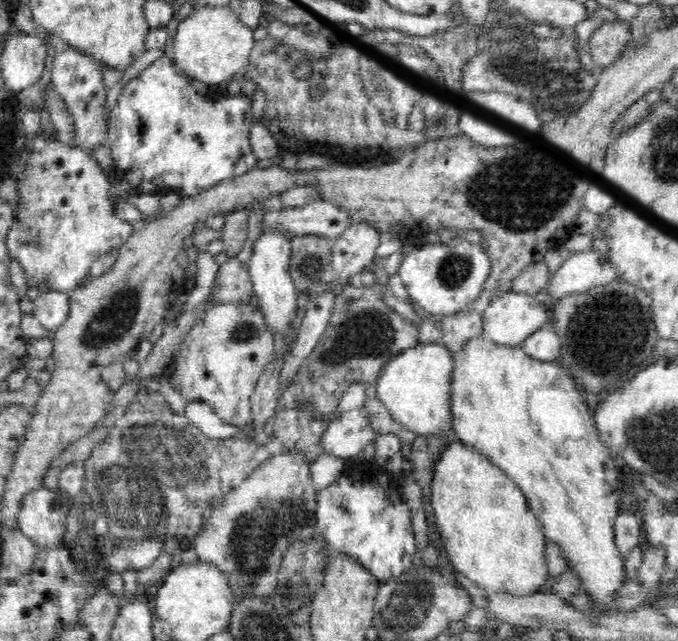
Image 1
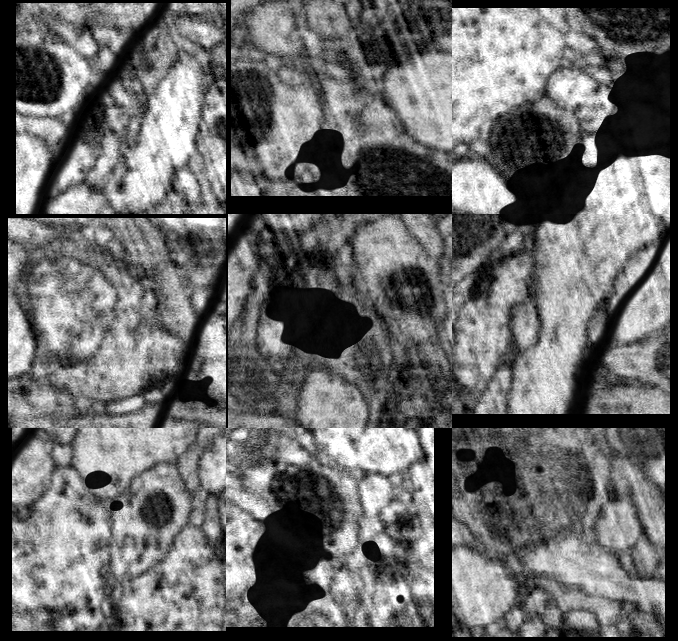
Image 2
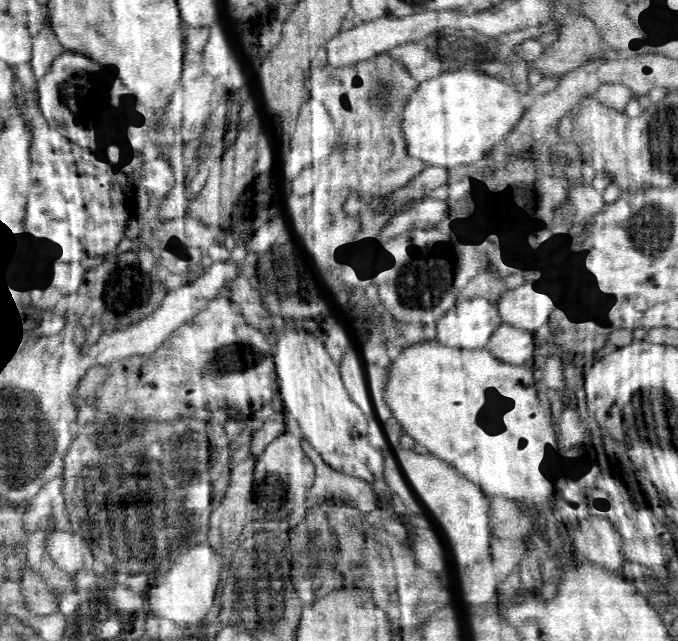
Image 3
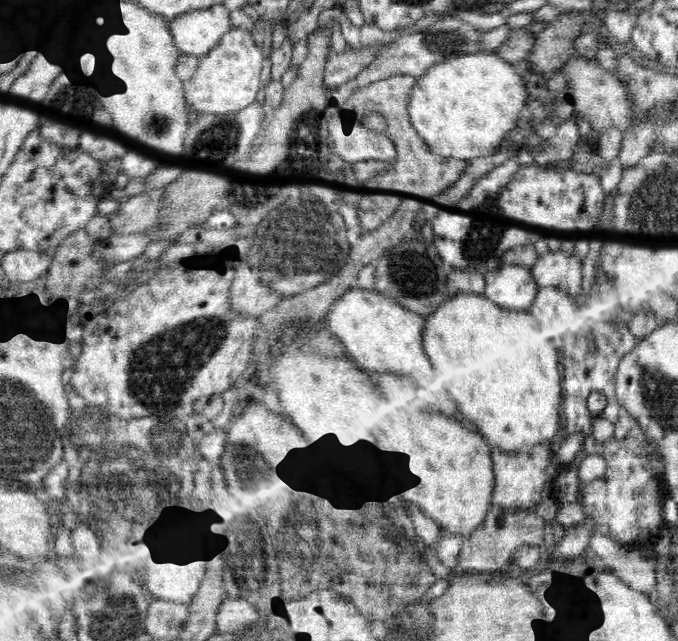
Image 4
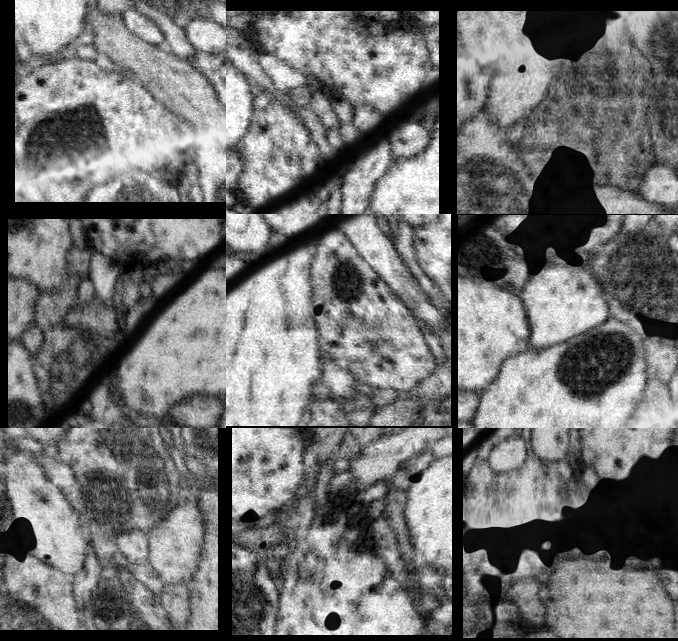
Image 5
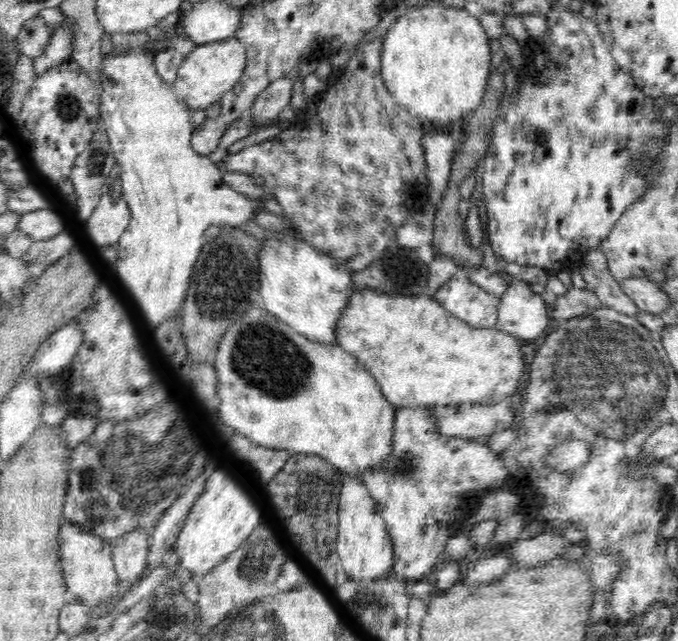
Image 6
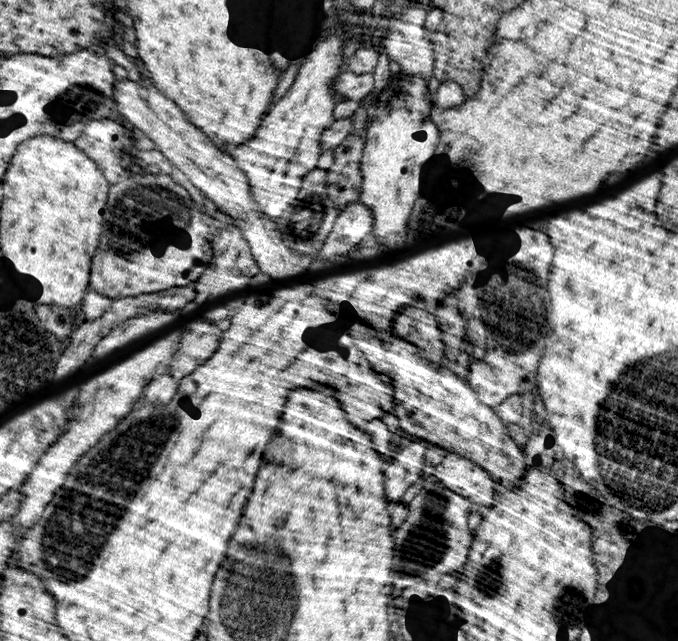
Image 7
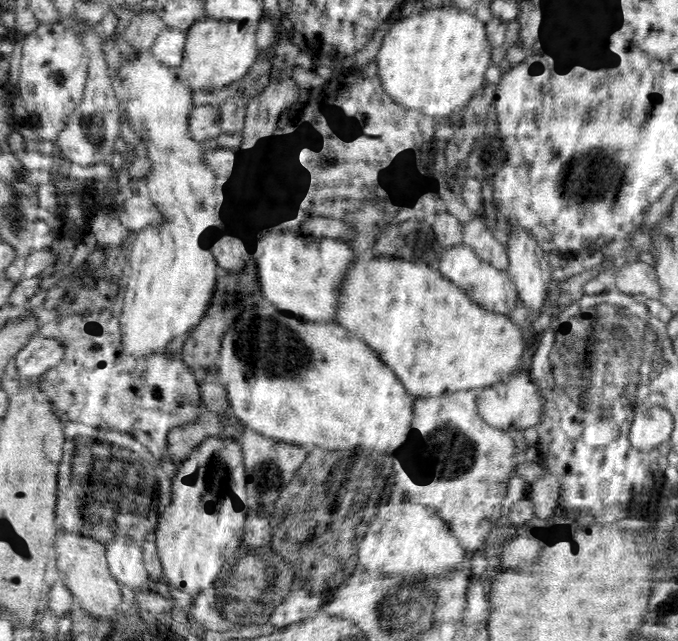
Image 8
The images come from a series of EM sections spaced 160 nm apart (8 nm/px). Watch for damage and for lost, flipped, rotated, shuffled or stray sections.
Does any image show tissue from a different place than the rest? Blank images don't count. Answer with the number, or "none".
7

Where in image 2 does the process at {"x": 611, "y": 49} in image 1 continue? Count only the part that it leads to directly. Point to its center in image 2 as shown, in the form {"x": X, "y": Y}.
{"x": 328, "y": 18}

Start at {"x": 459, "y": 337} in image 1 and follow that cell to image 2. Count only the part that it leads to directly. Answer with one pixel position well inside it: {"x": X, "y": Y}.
{"x": 52, "y": 128}

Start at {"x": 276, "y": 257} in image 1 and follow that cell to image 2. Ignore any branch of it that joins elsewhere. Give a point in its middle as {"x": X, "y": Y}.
{"x": 167, "y": 142}

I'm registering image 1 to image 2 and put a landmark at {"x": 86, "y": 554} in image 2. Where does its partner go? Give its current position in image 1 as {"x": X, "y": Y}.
{"x": 147, "y": 134}

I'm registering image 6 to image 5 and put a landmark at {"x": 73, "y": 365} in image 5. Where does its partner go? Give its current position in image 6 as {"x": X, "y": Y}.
{"x": 615, "y": 344}

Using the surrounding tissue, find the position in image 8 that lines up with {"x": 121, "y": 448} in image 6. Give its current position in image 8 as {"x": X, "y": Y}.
{"x": 95, "y": 454}

